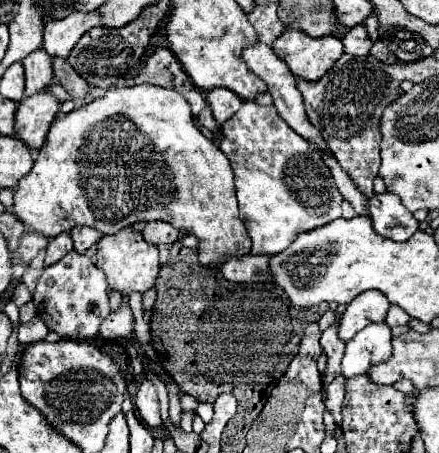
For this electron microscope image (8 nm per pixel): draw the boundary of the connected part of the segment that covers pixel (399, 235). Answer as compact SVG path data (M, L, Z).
M393 193L373 195L369 201L373 229L393 241L407 241L419 231L419 221L405 209L405 205Z

